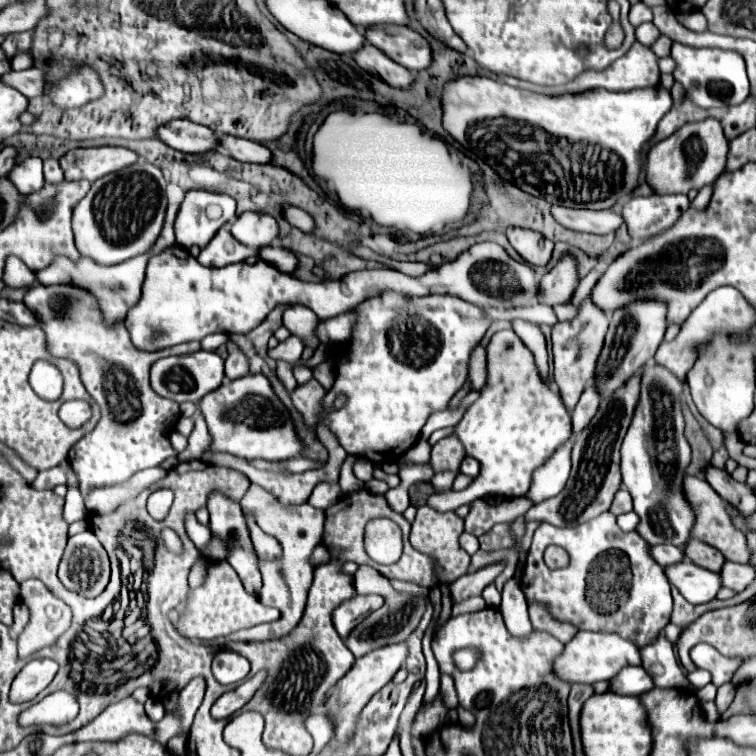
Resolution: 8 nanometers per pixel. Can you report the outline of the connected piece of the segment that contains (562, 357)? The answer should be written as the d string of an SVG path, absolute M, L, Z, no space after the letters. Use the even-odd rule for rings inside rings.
M590 298L578 310L570 322L558 322L552 327L552 353L554 362L554 381L559 387L562 402L568 412L574 410L580 400L584 387L596 376L596 362L604 346L604 334L608 330L608 318L602 308L598 308Z

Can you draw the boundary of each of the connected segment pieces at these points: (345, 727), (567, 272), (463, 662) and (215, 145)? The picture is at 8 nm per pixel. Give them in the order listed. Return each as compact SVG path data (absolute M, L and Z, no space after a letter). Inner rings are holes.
M400 642L400 644L390 644L390 646L384 646L384 648L378 648L378 650L372 650L368 652L366 656L358 658L354 662L354 666L350 668L350 672L338 680L338 684L334 686L332 694L328 694L328 700L326 700L326 708L336 724L336 730L334 730L334 738L338 742L344 742L352 736L354 732L354 726L356 726L356 720L358 720L358 714L360 710L366 706L366 702L384 686L388 684L394 674L404 666L408 658L408 644L406 642Z
M564 256L540 282L538 302L546 306L564 304L570 300L574 292L574 284L578 280L576 260L572 256Z
M464 648L464 650L454 652L454 662L460 670L472 670L476 666L478 658L480 656L474 652L474 648Z
M172 120L172 124L160 128L158 138L186 154L204 154L220 148L220 136L214 130L190 120Z

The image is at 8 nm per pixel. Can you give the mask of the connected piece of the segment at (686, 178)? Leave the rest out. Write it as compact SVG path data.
M704 118L700 122L686 122L672 136L656 142L648 150L646 182L656 194L688 194L688 190L700 190L712 184L726 168L728 140L724 138L722 124L716 118Z

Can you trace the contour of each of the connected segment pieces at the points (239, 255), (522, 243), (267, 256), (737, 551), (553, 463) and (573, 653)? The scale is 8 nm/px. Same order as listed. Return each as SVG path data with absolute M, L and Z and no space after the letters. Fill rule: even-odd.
M220 228L216 236L210 240L210 244L200 252L198 260L202 266L226 266L232 262L242 262L246 258L255 256L259 259L257 249L248 248L234 240L234 236L228 232L228 228Z
M508 228L506 232L514 250L532 266L546 266L552 258L554 242L546 240L538 232L528 232L524 228Z
M264 246L264 248L260 248L260 258L264 262L272 264L274 268L278 268L280 272L286 272L286 274L296 272L298 266L300 266L296 256L290 250L280 248L280 246Z
M686 476L684 478L684 492L688 492L688 500L692 504L692 508L696 508L696 528L692 530L692 536L718 548L726 560L732 562L750 562L752 558L752 550L748 548L748 540L746 534L736 528L736 524L732 524L732 514L728 512L728 502L720 498L720 494L706 482L694 476Z
M574 438L564 448L560 448L560 452L556 452L556 456L552 456L552 460L548 460L548 464L544 464L544 468L534 472L532 488L526 494L534 504L538 504L540 500L552 498L564 490L566 480L570 476L572 442L574 442Z
M578 632L564 648L564 652L554 660L554 668L562 680L580 682L580 684L594 684L600 680L612 680L622 668L626 666L640 666L640 648L618 636L608 632Z

